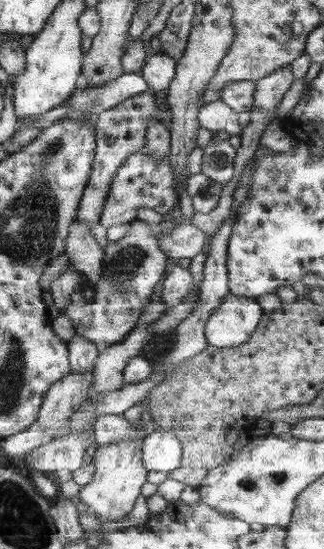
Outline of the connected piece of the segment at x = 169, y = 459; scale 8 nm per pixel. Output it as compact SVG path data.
M156 429L143 441L143 462L149 472L171 475L183 462L181 439L172 431Z

